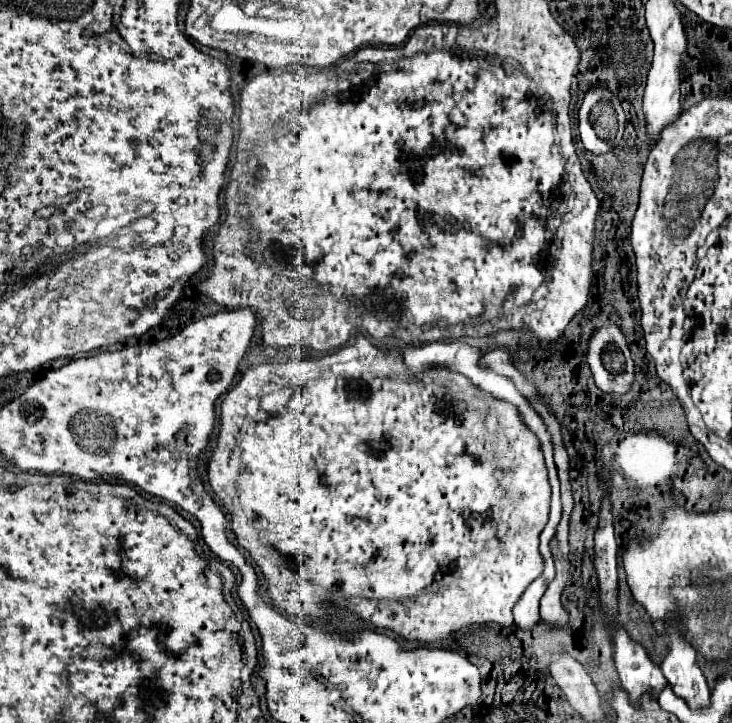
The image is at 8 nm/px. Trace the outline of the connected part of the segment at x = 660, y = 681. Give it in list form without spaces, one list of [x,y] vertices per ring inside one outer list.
[[[616,626],[612,646],[614,646],[614,662],[620,676],[620,684],[628,694],[630,704],[638,706],[644,694],[656,700],[658,694],[668,684],[664,682],[662,670],[656,664],[652,664],[644,648],[636,644],[620,626]]]

